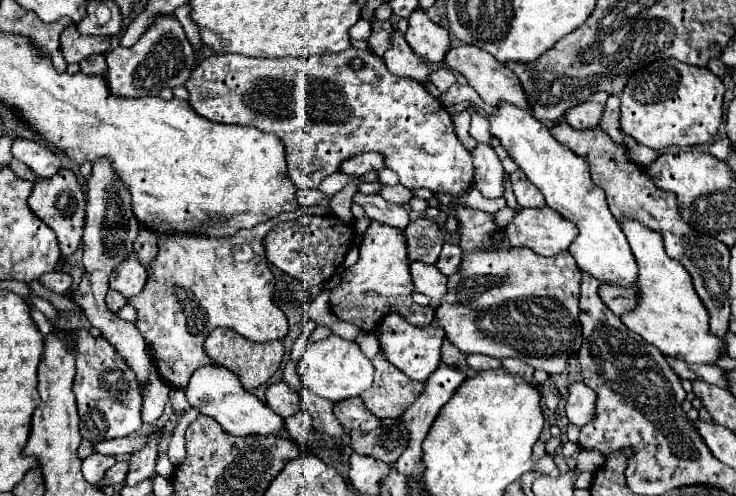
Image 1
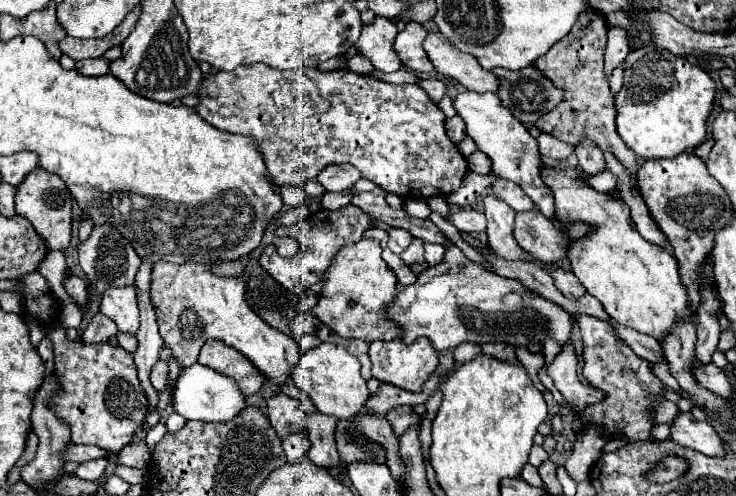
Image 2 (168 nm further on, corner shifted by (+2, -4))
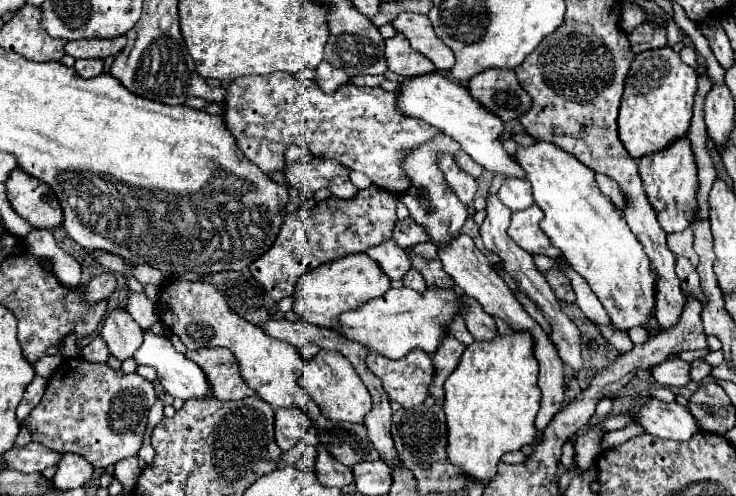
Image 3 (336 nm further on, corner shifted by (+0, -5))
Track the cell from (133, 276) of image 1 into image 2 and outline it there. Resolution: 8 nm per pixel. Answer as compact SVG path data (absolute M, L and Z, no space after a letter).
M111 287L101 297L101 311L117 323L119 331L135 333L139 327L137 295L133 287Z

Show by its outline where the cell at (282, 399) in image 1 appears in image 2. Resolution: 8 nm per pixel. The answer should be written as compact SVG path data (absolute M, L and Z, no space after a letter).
M277 393L267 399L267 417L279 437L303 429L303 411L297 407L297 399L285 393Z

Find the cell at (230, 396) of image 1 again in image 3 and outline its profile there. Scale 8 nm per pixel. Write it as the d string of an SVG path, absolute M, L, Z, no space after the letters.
M143 332L143 344L137 350L137 356L133 356L137 366L153 366L157 372L159 382L163 384L163 388L173 396L173 398L199 398L199 396L209 396L211 394L211 386L207 386L205 374L199 366L195 366L195 362L187 360L183 354L179 354L173 344L169 342L169 338L161 336L161 334L153 334L153 332Z

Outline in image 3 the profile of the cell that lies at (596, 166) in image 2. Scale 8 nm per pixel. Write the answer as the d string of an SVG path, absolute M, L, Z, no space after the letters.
M597 174L595 176L597 178L597 184L599 184L599 188L601 188L601 192L613 202L613 206L617 208L617 210L625 210L625 206L627 206L627 200L625 200L625 194L621 192L621 188L619 188L619 184L615 182L615 180L611 180L611 178L607 178L605 174Z

